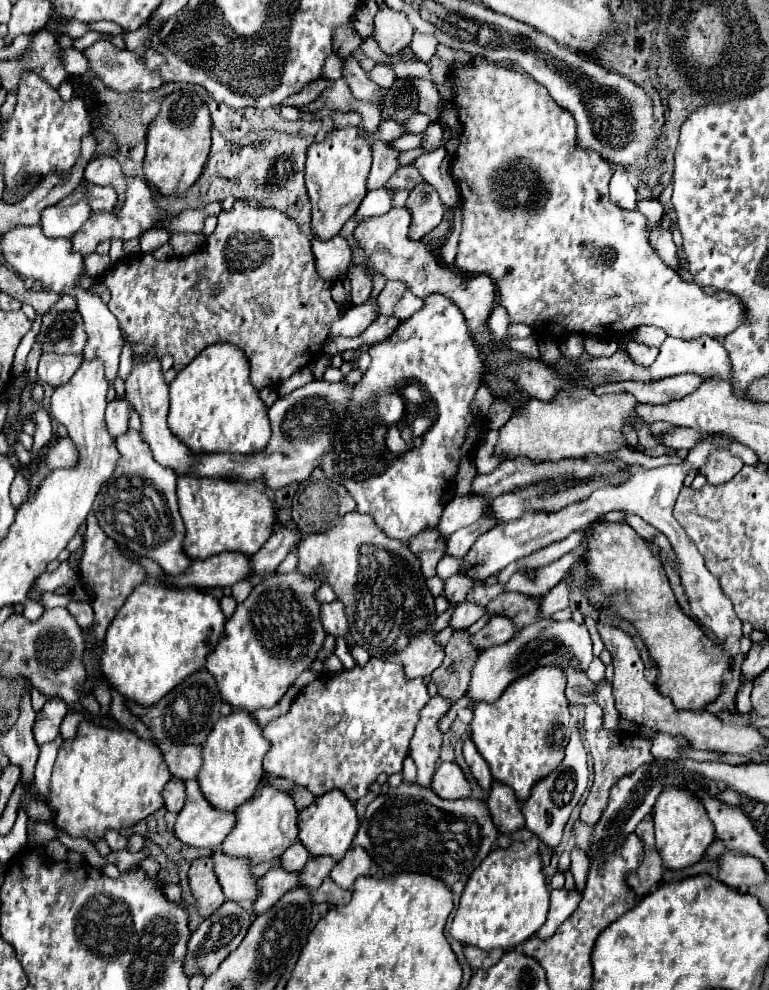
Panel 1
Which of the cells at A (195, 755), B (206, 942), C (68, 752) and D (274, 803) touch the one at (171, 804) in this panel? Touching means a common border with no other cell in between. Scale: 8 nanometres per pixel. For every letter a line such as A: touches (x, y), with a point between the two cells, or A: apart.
A: touches (178, 778)
B: apart
C: touches (161, 792)
D: apart

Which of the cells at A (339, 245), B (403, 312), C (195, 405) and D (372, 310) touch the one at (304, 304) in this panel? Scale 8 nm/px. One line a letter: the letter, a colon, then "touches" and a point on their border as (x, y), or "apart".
A: touches (315, 262)
B: apart
C: touches (232, 346)
D: touches (335, 321)

